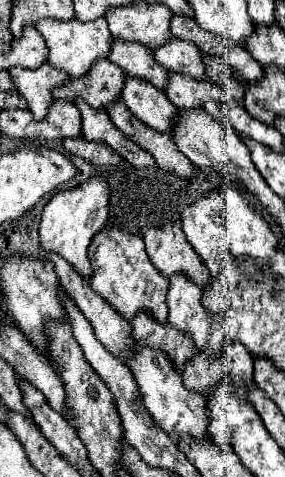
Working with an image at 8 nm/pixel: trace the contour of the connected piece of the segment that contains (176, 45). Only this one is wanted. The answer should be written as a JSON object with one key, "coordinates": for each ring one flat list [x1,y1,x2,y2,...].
{"coordinates":[[171,37,171,41,155,49,153,55,155,55,155,61,159,61,167,71,183,73,193,79,203,79,205,75,201,53,199,49,195,49,195,45,191,45,191,41]]}

